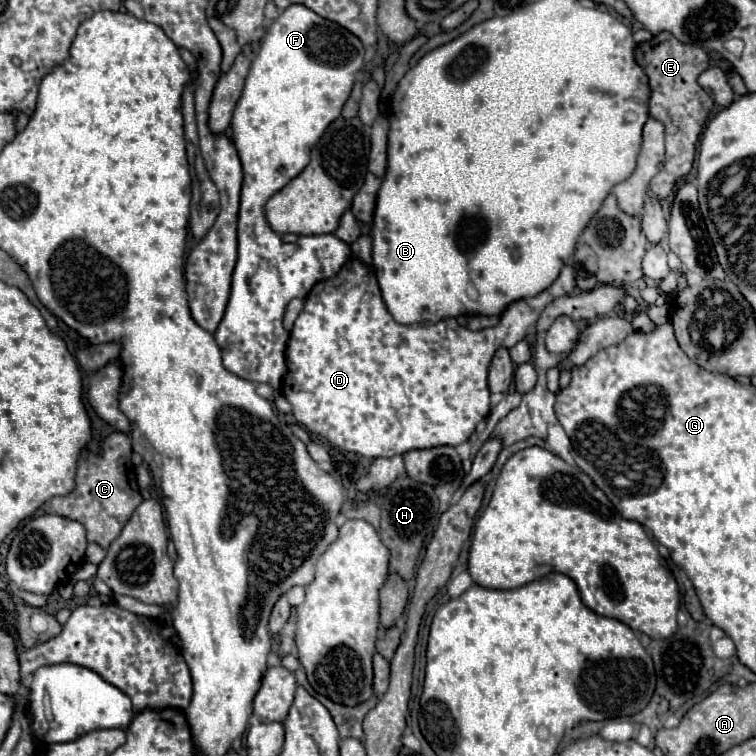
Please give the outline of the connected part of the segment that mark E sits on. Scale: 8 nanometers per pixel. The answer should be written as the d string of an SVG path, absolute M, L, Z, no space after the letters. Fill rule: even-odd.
M661 32L653 36L649 42L639 44L635 58L637 58L637 64L643 66L645 74L649 76L649 86L651 86L649 114L665 124L667 160L661 172L651 180L651 190L659 198L667 198L675 190L675 184L683 182L687 174L691 172L697 140L709 118L709 112L715 106L709 94L697 82L699 74L709 68L709 54L699 46L681 44L669 32Z

